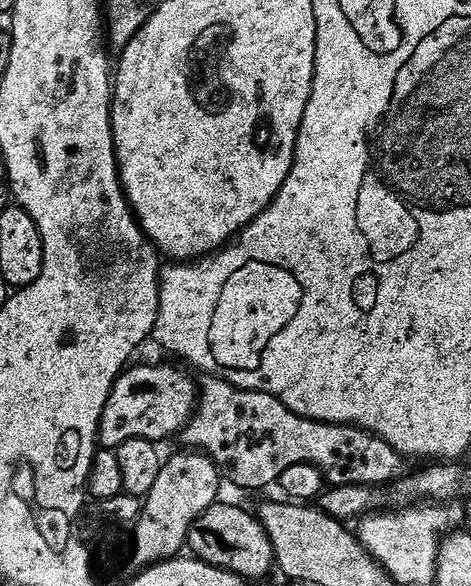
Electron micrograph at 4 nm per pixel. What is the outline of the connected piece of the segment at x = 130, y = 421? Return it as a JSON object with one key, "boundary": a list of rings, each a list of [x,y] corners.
{"boundary":[[[129,366],[117,379],[112,396],[100,418],[98,443],[101,448],[115,449],[126,441],[148,439],[159,444],[160,439],[179,436],[196,413],[198,383],[176,367]]]}

